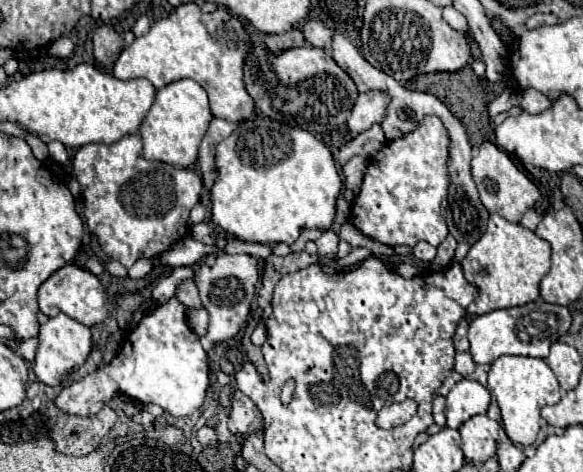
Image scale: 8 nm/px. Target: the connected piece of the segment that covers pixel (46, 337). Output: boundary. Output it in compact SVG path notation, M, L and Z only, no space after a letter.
M64 313L50 317L46 323L40 325L40 333L38 333L38 351L36 351L36 359L34 359L34 373L36 373L38 381L42 381L50 387L60 385L60 381L70 371L76 371L78 367L84 365L84 361L90 355L90 349L92 349L92 335L86 325L78 323L76 319L72 319Z

